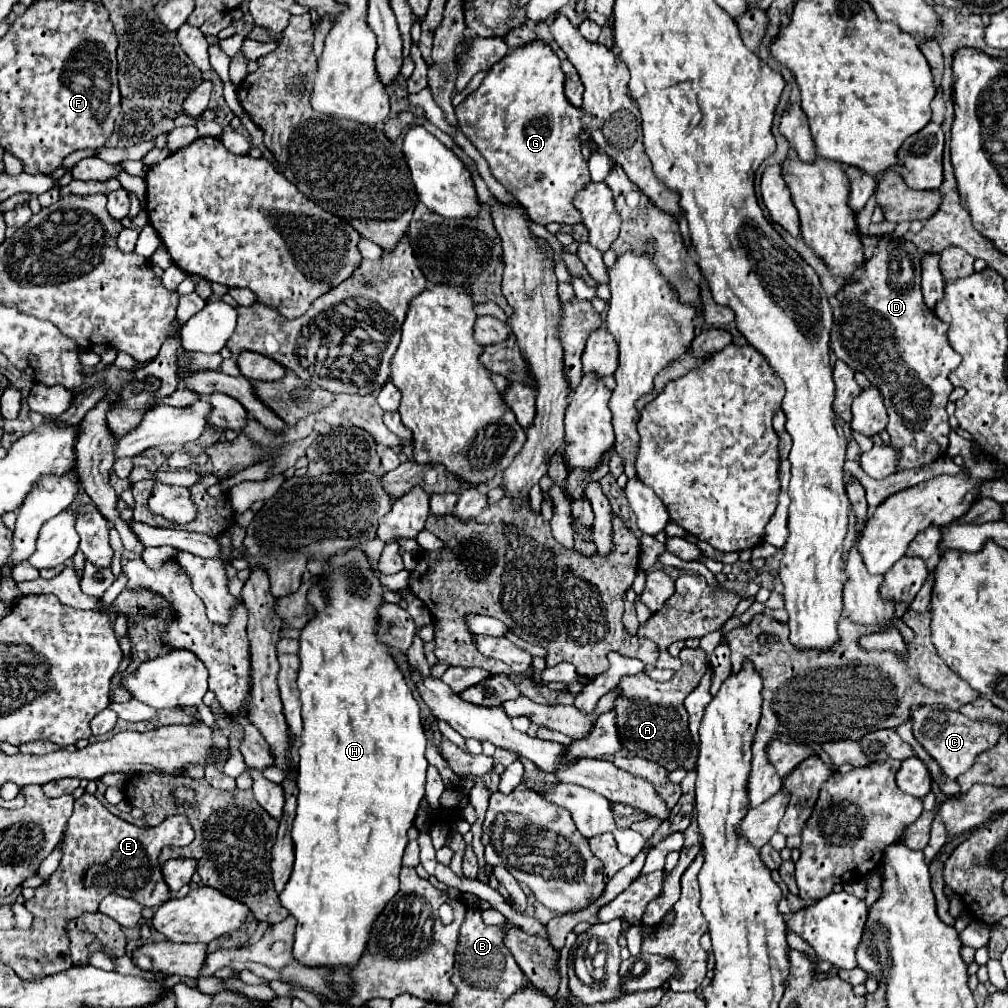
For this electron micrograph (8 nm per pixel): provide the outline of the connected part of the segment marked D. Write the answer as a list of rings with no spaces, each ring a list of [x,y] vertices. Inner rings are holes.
[[[894,232],[880,234],[872,256],[864,264],[864,270],[852,274],[836,298],[840,304],[834,308],[830,348],[838,360],[844,360],[848,366],[862,372],[880,390],[890,416],[886,430],[892,438],[892,448],[900,452],[896,470],[920,468],[938,460],[946,454],[950,434],[946,404],[954,388],[950,386],[948,376],[960,364],[960,356],[952,350],[952,346],[948,346],[948,338],[944,338],[944,322],[940,322],[940,318],[936,318],[922,300],[920,252],[914,242],[906,236],[896,236]]]

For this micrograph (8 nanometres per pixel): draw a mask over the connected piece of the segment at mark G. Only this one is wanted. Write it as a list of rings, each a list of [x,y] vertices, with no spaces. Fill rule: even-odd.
[[[534,40],[526,46],[514,48],[486,74],[484,82],[476,92],[472,92],[456,108],[458,126],[464,136],[478,148],[478,152],[488,160],[494,178],[526,208],[530,220],[536,224],[578,224],[582,222],[580,212],[572,206],[572,198],[590,180],[588,164],[580,152],[580,132],[582,132],[582,110],[574,108],[564,96],[564,72],[560,68],[560,58],[554,54],[548,42]]]

